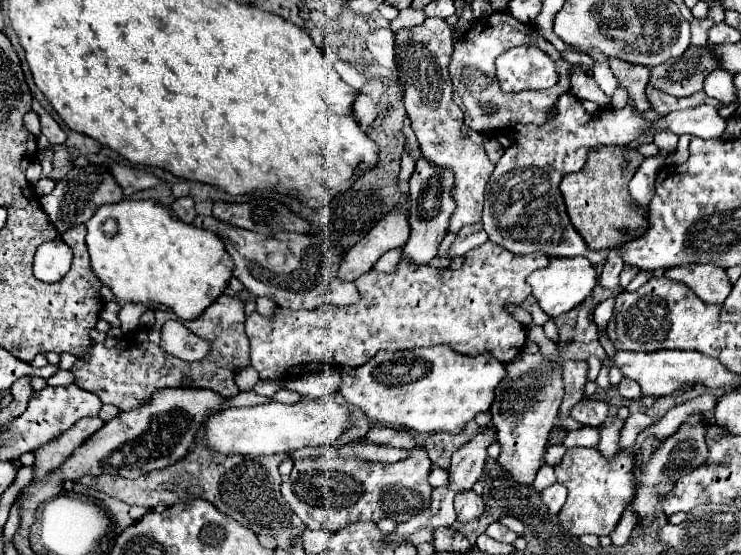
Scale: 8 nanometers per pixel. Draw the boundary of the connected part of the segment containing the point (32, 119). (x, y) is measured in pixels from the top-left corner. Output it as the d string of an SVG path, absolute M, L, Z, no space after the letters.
M34 111L26 113L26 115L24 115L24 127L38 137L38 135L40 135L40 117L38 117Z

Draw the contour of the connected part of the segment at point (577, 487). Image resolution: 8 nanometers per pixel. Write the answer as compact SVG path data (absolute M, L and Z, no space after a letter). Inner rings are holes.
M572 447L566 451L564 459L554 467L558 483L568 489L568 497L564 507L558 513L560 523L566 527L570 535L610 535L610 531L618 525L624 509L634 499L636 479L634 479L636 457L630 449L620 449L614 457L606 459L596 447Z

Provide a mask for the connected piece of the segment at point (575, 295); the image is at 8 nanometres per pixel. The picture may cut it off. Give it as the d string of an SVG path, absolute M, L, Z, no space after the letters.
M554 257L546 267L534 271L528 277L528 285L532 287L532 295L536 297L540 309L548 317L558 317L564 311L570 311L576 305L580 305L592 293L592 289L596 285L596 269L584 257L576 257L576 259Z

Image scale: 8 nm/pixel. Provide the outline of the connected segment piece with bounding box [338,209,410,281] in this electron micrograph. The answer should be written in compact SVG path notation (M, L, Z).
M392 209L392 213L384 217L384 221L378 221L366 233L366 237L344 255L344 263L338 269L338 279L354 281L362 273L370 271L384 253L396 247L404 247L408 235L410 235L408 213L402 209Z

